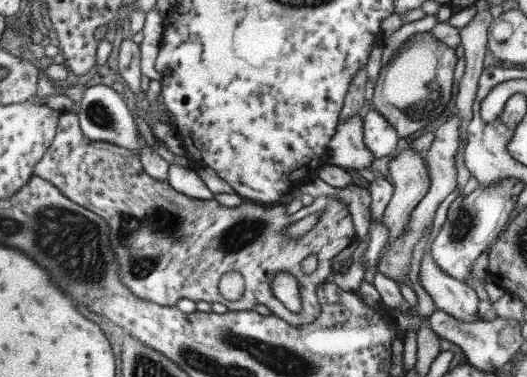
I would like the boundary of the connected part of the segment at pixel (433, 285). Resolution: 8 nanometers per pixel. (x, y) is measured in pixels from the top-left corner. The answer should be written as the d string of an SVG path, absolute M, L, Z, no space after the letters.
M429 250L422 255L418 280L437 310L444 311L462 323L477 319L478 298L475 291L439 269Z

